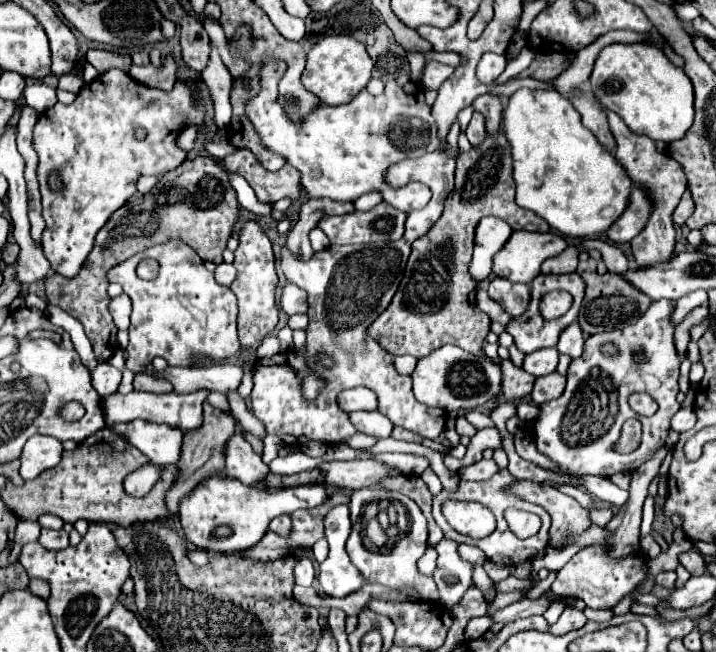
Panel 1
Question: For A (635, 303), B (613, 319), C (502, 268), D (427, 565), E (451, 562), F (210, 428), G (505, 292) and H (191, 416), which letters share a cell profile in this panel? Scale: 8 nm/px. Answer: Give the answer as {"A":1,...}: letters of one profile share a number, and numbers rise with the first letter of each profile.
{"A":1,"B":1,"C":2,"D":3,"E":4,"F":5,"G":6,"H":7}

